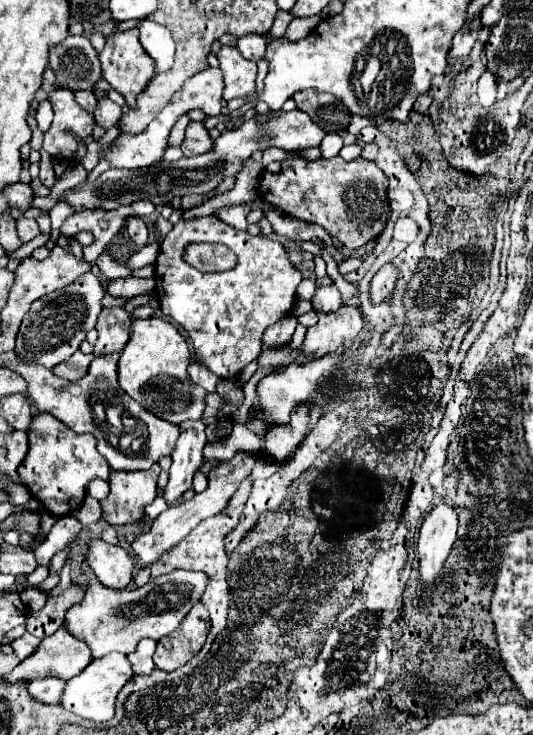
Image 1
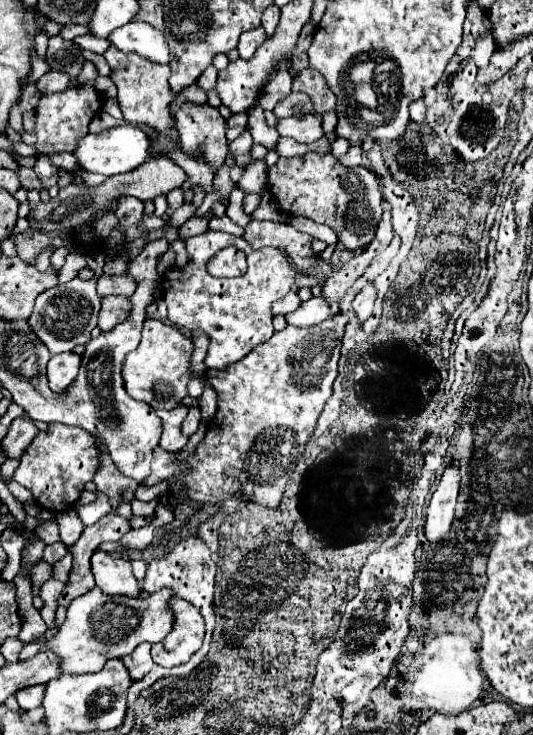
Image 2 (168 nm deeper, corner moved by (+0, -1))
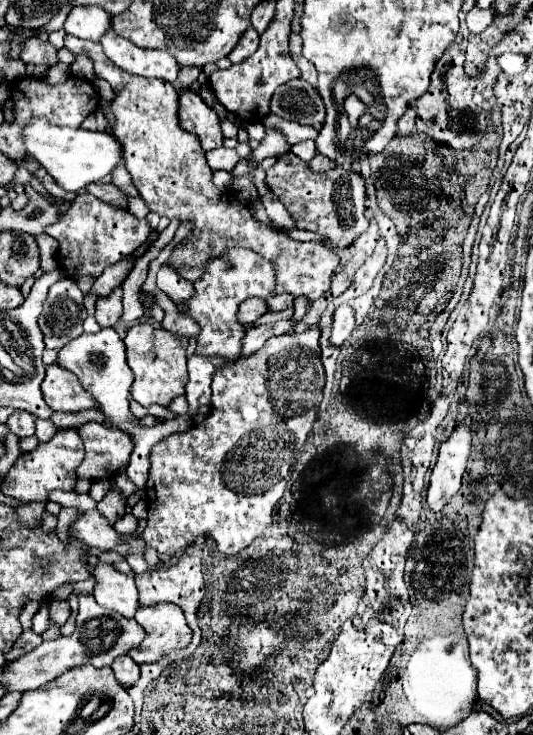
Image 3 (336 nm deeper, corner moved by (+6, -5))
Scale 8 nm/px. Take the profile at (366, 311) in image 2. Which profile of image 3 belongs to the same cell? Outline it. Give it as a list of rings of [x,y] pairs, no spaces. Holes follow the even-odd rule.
[[[341,304],[335,312],[333,312],[333,328],[331,328],[331,338],[329,342],[333,346],[341,346],[349,334],[355,328],[355,316],[353,316],[353,308],[349,304]]]

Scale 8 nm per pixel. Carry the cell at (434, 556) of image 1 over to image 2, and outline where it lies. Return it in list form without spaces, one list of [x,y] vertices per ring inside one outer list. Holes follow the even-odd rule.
[[[447,466],[437,490],[431,496],[427,508],[427,520],[423,526],[425,538],[431,544],[439,544],[447,540],[455,516],[457,492],[459,492],[459,472],[453,466]]]

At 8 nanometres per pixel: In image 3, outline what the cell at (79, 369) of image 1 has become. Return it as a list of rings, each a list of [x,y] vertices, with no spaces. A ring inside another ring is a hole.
[[[57,364],[47,366],[41,392],[47,406],[55,412],[79,412],[97,406],[95,398],[83,390],[79,378],[75,378],[69,370],[61,370]]]

